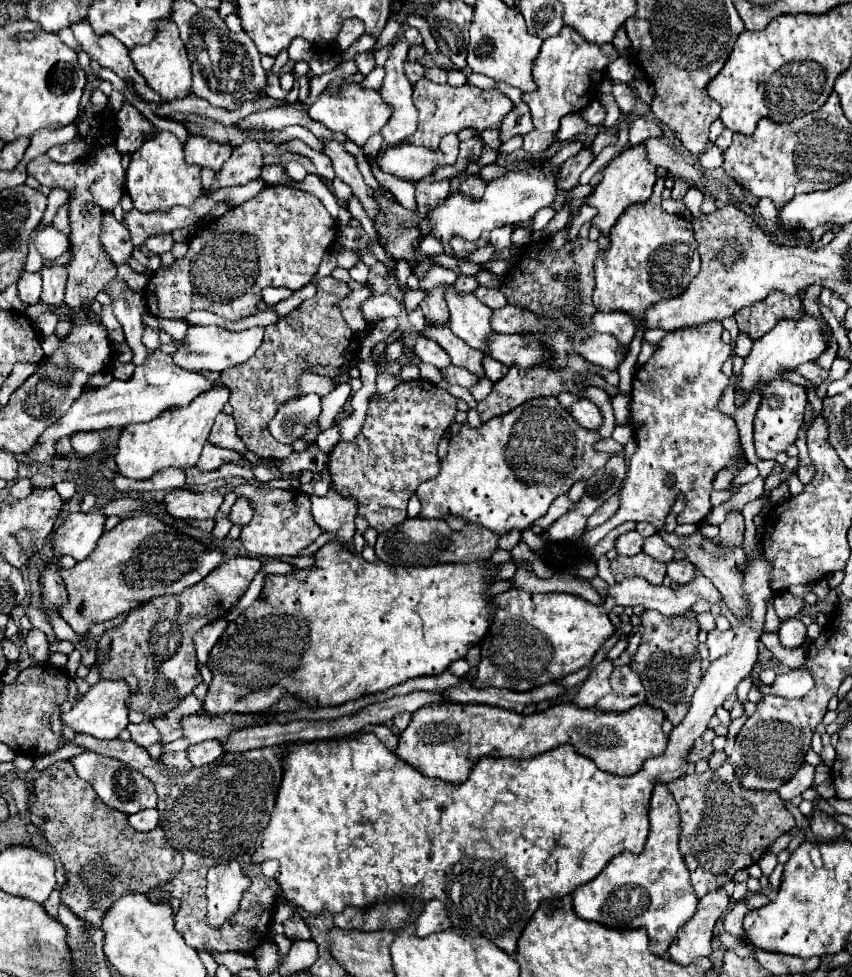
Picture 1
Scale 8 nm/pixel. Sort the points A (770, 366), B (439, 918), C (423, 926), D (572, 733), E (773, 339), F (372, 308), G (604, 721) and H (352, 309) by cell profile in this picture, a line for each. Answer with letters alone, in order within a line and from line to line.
A E
B C
D G
F
H

